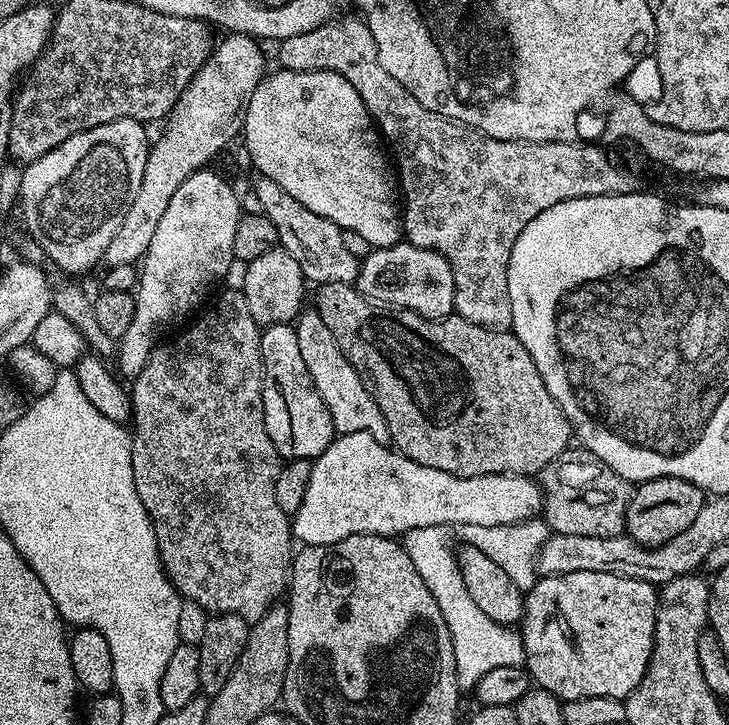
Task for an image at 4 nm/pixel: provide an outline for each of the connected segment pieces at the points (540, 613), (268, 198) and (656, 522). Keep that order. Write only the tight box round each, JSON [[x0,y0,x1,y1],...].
[[522,572,657,701],[250,175,360,285],[624,476,706,548]]

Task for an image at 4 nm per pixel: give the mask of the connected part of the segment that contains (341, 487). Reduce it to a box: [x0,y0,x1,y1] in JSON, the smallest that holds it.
[291,434,542,545]

